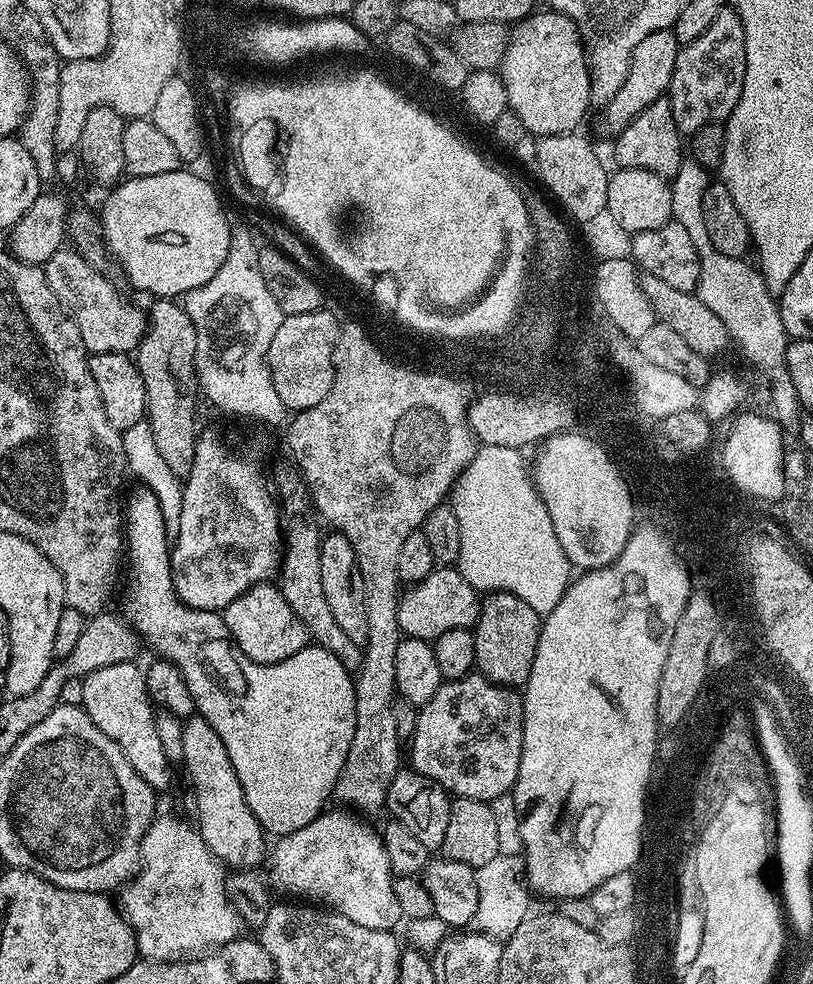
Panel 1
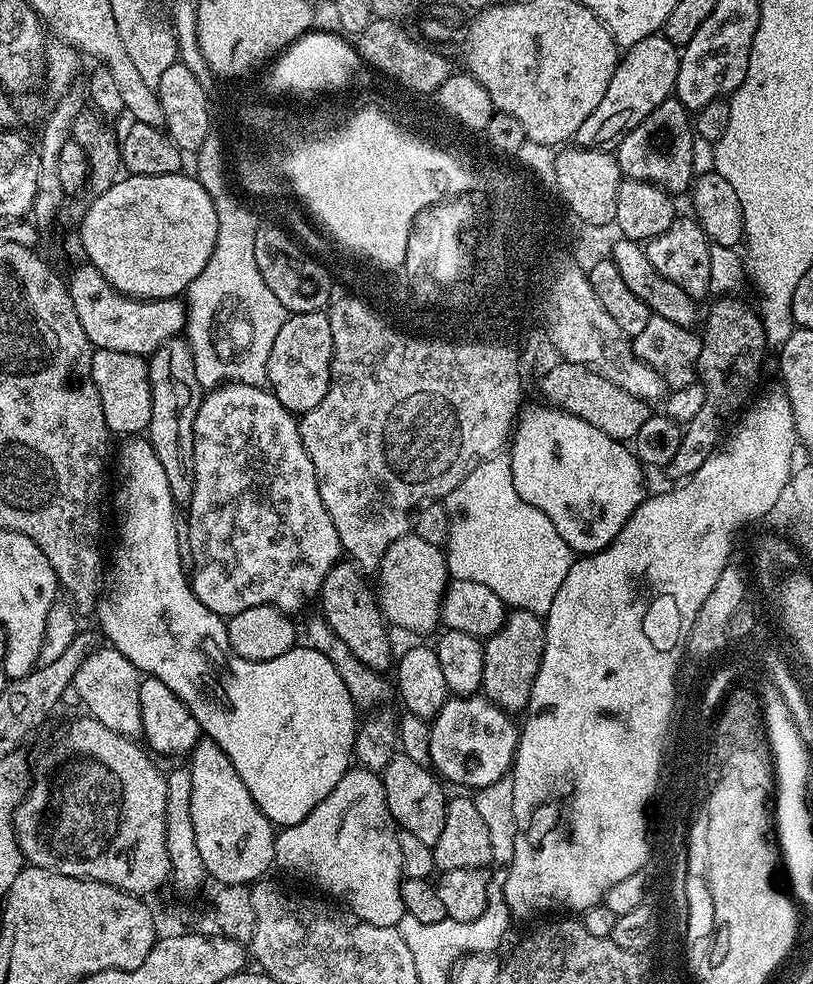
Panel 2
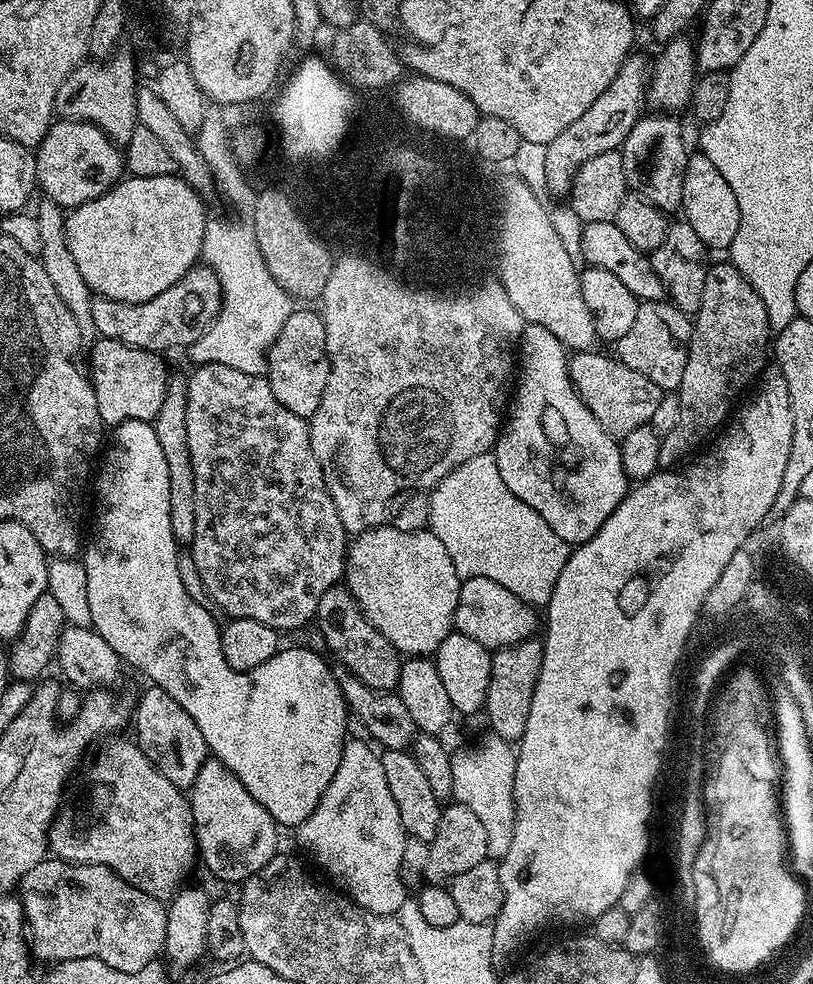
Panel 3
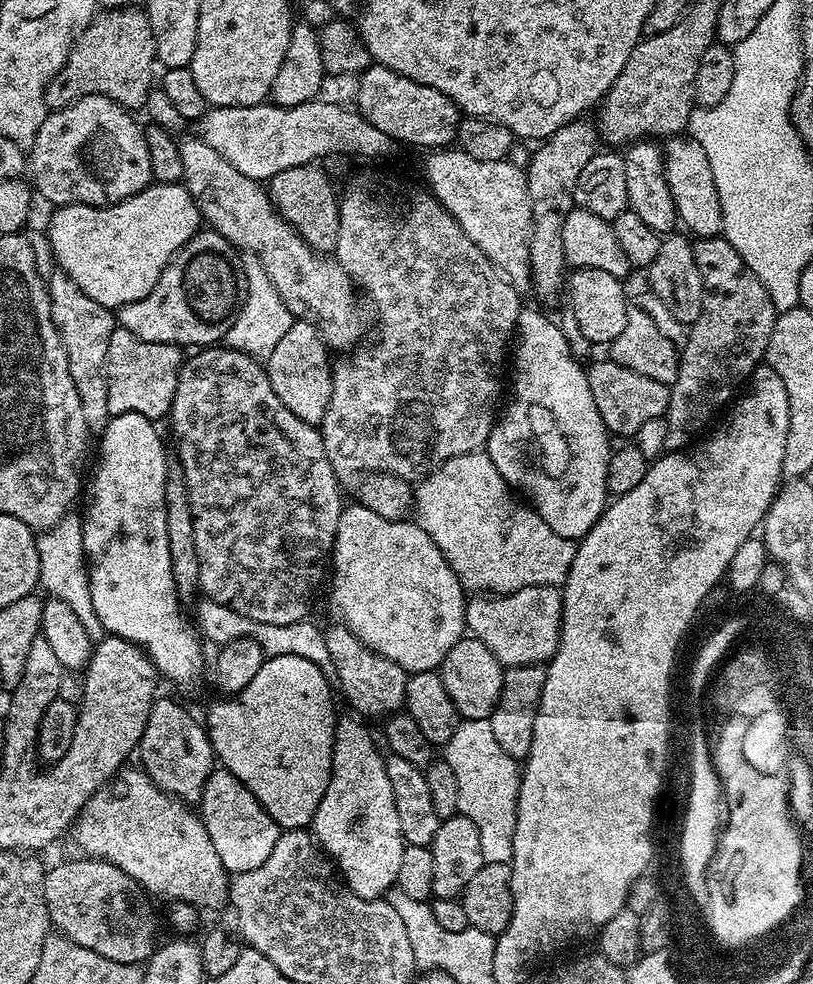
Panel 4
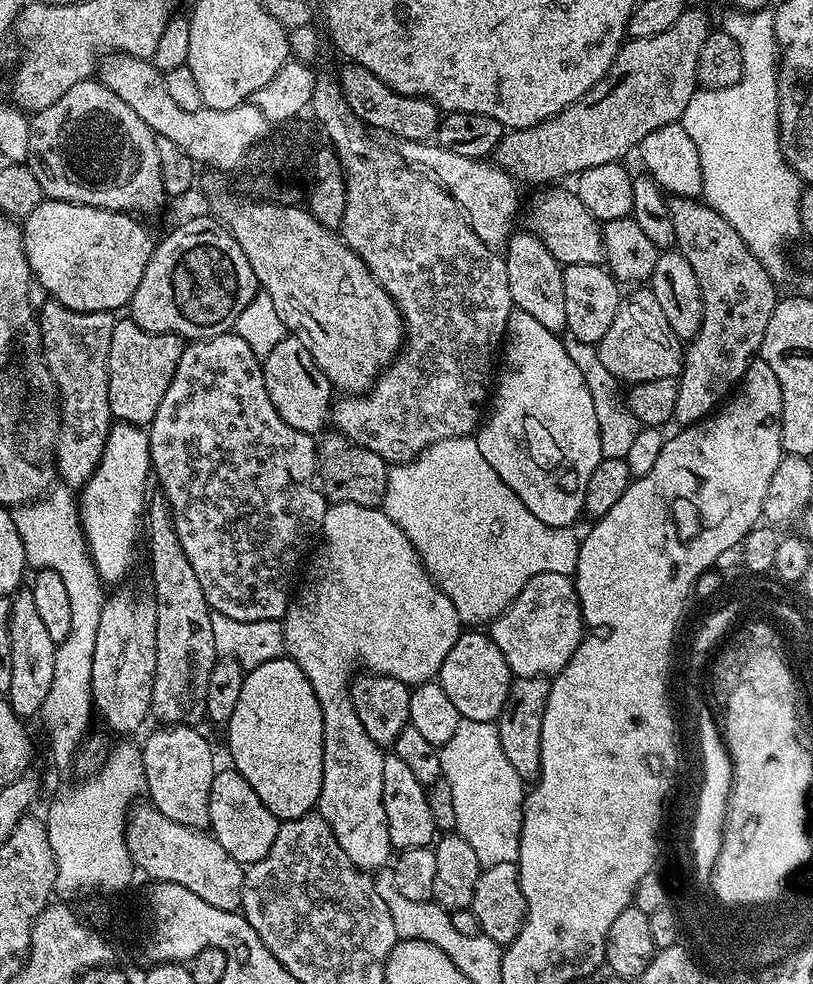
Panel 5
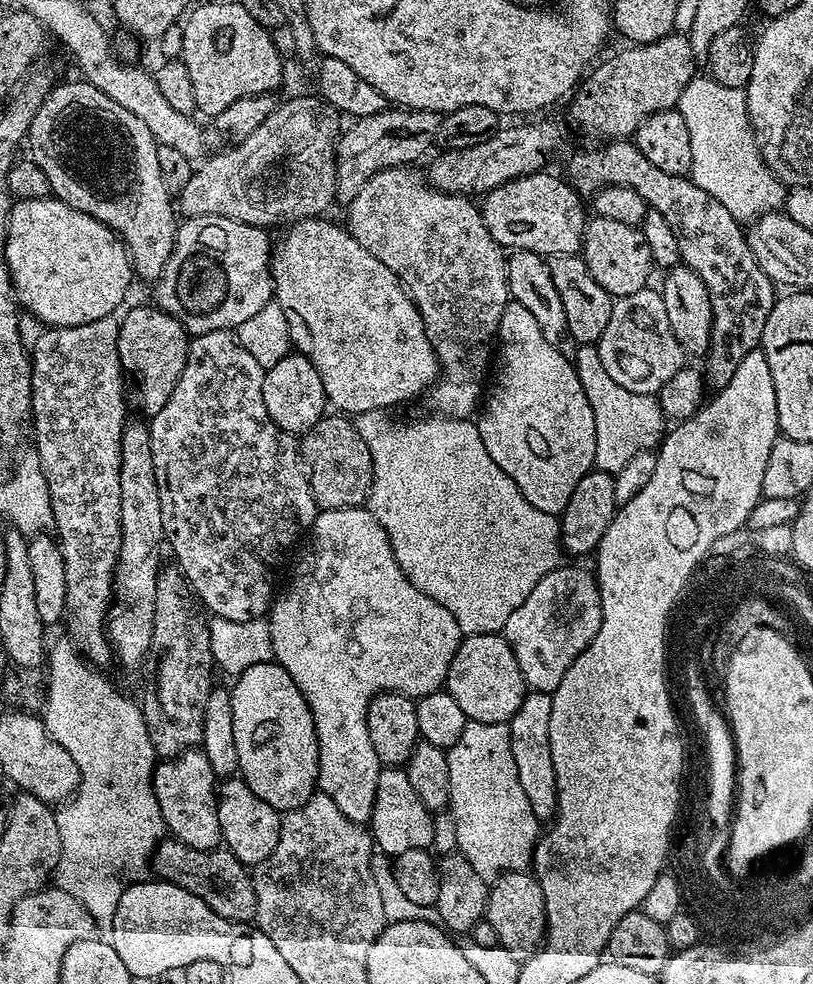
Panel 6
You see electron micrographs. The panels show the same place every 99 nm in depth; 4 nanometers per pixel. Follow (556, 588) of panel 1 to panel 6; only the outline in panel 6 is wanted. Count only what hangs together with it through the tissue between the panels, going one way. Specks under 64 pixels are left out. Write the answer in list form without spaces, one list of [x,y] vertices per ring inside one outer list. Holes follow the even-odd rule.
[[[381,410],[379,412],[361,412],[355,417],[354,423],[358,434],[362,434],[372,459],[372,485],[368,491],[366,507],[370,514],[374,514],[374,518],[378,518],[378,526],[382,526],[382,530],[386,530],[386,534],[390,538],[390,546],[394,550],[394,558],[398,562],[398,566],[402,566],[408,581],[422,594],[434,598],[434,602],[438,602],[438,606],[446,606],[446,610],[450,610],[450,614],[454,614],[464,636],[477,636],[491,632],[500,634],[503,633],[506,626],[506,618],[510,618],[510,614],[514,614],[514,610],[518,610],[518,606],[522,606],[522,602],[526,602],[526,598],[530,598],[530,590],[534,590],[534,586],[538,586],[538,582],[542,582],[542,578],[546,578],[546,574],[550,574],[550,570],[561,567],[560,521],[557,517],[530,506],[530,502],[526,502],[526,498],[522,498],[522,490],[518,490],[518,486],[502,471],[498,462],[494,462],[490,458],[490,454],[486,454],[486,446],[482,444],[482,434],[471,419],[459,416],[431,415],[424,416],[421,420],[391,420],[388,417],[391,415],[387,411]]]

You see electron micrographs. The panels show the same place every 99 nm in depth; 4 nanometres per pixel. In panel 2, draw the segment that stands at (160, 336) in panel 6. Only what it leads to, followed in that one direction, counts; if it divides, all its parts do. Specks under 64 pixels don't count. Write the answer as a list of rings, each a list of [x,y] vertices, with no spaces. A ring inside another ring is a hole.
[[[95,349],[92,354],[92,377],[102,398],[102,418],[106,418],[109,433],[131,438],[147,433],[150,422],[150,378],[148,362],[143,356],[122,354],[122,350]]]

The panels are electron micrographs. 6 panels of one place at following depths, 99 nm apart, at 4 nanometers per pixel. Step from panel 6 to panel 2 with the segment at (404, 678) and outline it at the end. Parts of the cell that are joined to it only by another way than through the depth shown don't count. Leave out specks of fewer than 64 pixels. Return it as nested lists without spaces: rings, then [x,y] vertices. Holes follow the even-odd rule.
[[[415,534],[398,538],[398,542],[394,542],[386,550],[378,575],[378,603],[385,621],[393,629],[405,628],[408,632],[437,631],[441,623],[440,604],[444,600],[444,589],[450,583],[448,557],[441,545],[426,542]],[[349,767],[342,782],[338,782],[338,786],[334,786],[334,790],[330,790],[330,794],[326,794],[326,798],[322,798],[322,802],[318,802],[318,806],[314,806],[310,814],[306,814],[302,823],[280,828],[276,834],[274,854],[277,869],[285,868],[286,871],[317,884],[322,891],[329,892],[324,894],[339,902],[359,920],[370,922],[370,926],[395,928],[406,915],[400,893],[400,881],[404,876],[400,832],[386,802],[383,779],[369,768]]]

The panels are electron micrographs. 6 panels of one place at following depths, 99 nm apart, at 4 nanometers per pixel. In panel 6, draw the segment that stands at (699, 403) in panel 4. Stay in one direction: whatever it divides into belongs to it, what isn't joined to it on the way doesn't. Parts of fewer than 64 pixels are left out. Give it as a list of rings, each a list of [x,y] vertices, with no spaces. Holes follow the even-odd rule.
[[[631,139],[609,140],[596,147],[600,148],[592,153],[573,154],[567,179],[581,194],[594,194],[606,186],[630,186],[630,190],[642,194],[651,211],[666,218],[674,234],[678,234],[683,267],[694,270],[694,274],[706,282],[712,307],[712,337],[706,353],[708,369],[705,367],[702,375],[709,389],[724,388],[734,370],[738,370],[738,362],[742,362],[750,350],[761,347],[766,318],[770,318],[770,310],[778,299],[772,280],[762,274],[750,250],[741,221],[736,220],[718,198],[706,194],[706,190],[699,188],[688,176],[675,176],[666,174],[666,170],[658,170],[658,166],[647,160]]]

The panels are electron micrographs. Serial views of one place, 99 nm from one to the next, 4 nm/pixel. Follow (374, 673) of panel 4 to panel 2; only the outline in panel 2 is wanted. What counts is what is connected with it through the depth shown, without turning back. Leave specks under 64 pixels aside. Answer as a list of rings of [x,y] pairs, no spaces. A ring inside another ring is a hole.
[[[341,562],[326,574],[318,593],[320,600],[319,611],[324,621],[350,646],[351,652],[360,659],[370,670],[381,674],[387,673],[394,664],[394,652],[392,656],[392,640],[388,637],[389,625],[386,623],[384,614],[380,610],[377,593],[364,581],[365,573],[357,565],[351,562]]]

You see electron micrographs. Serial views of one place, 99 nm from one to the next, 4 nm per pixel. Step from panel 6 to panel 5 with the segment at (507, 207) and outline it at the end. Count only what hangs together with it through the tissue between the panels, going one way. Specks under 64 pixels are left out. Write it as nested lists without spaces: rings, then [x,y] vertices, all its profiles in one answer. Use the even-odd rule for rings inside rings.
[[[552,186],[547,189],[549,191],[545,196],[540,196],[532,204],[532,209],[528,212],[527,227],[535,234],[539,240],[546,246],[546,250],[550,250],[550,254],[554,254],[554,258],[561,266],[566,264],[598,264],[603,265],[604,259],[604,233],[602,231],[601,221],[594,218],[594,214],[590,214],[590,210],[586,210],[586,206],[582,206],[582,202],[576,197],[575,191],[568,192],[564,186]]]

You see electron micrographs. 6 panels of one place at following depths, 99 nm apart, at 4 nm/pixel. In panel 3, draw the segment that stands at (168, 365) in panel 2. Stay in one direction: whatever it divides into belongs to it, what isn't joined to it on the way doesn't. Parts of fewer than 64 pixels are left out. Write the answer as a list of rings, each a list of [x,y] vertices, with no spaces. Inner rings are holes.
[[[169,375],[166,398],[162,398],[162,410],[158,410],[154,427],[162,455],[166,457],[166,470],[170,470],[170,530],[174,530],[177,545],[191,545],[196,521],[196,495],[194,494],[194,462],[190,462],[190,442],[186,439],[186,394],[188,381],[182,375]]]

